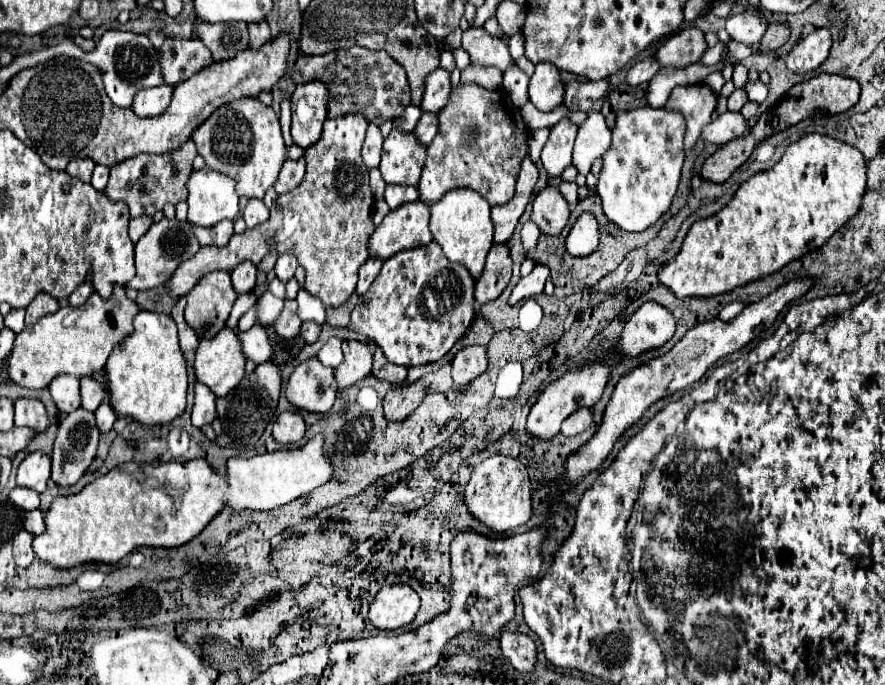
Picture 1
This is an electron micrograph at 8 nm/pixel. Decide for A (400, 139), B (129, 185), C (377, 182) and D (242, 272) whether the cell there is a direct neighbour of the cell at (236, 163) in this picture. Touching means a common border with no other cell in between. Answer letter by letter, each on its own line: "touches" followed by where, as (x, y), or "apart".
A: apart
B: touches (195, 145)
C: apart
D: apart

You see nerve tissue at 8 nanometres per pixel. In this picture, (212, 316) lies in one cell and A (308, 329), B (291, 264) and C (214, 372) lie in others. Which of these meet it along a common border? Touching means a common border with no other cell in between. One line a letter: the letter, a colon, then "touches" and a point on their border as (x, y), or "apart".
A: apart
B: apart
C: touches (214, 336)

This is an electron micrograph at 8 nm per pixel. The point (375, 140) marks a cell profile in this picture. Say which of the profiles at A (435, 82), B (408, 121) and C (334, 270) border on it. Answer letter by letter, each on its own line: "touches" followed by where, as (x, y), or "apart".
A: apart
B: apart
C: touches (361, 148)

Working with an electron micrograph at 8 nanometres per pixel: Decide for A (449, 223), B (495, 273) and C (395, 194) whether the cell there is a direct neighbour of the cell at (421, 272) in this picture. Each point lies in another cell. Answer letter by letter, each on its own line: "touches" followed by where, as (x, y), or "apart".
A: touches (454, 262)
B: touches (473, 292)
C: apart

